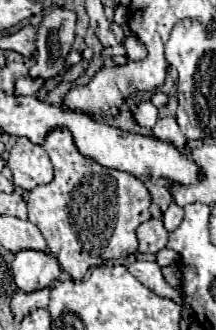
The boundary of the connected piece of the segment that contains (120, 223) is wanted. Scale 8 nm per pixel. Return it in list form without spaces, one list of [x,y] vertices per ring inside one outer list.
[[[65,127],[49,131],[43,149],[53,161],[55,177],[51,183],[39,185],[29,193],[29,221],[41,229],[49,251],[59,259],[63,269],[73,279],[81,279],[93,265],[137,253],[135,229],[151,217],[151,195],[143,181],[85,159]]]

